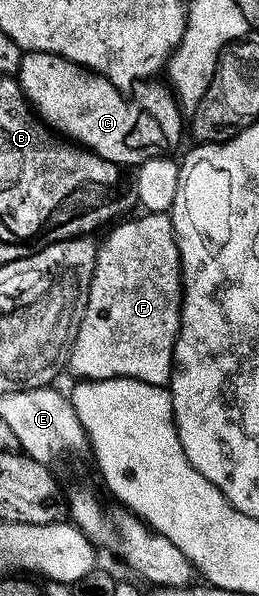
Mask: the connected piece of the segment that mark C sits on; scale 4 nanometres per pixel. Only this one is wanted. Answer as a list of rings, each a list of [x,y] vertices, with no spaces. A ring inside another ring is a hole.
[[[28,51],[19,63],[17,81],[23,87],[28,102],[44,122],[103,159],[112,160],[113,163],[122,166],[137,166],[146,159],[170,153],[170,149],[175,147],[181,138],[182,128],[183,131],[185,128],[184,119],[183,122],[181,120],[182,109],[176,95],[168,87],[166,89],[163,85],[157,84],[158,81],[155,80],[138,83],[126,96],[124,91],[116,88],[107,78],[86,71],[75,62],[57,57],[56,54]]]

